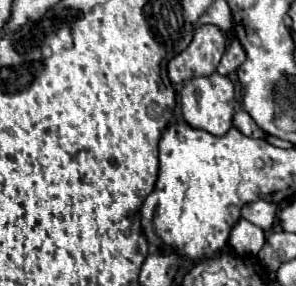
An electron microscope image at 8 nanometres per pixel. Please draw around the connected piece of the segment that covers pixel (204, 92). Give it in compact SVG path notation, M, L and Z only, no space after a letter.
M211 73L205 77L197 77L185 83L181 91L181 109L183 117L189 125L197 129L205 129L213 135L225 135L233 127L233 115L235 115L237 99L235 99L235 85L229 77L223 77L219 73Z

